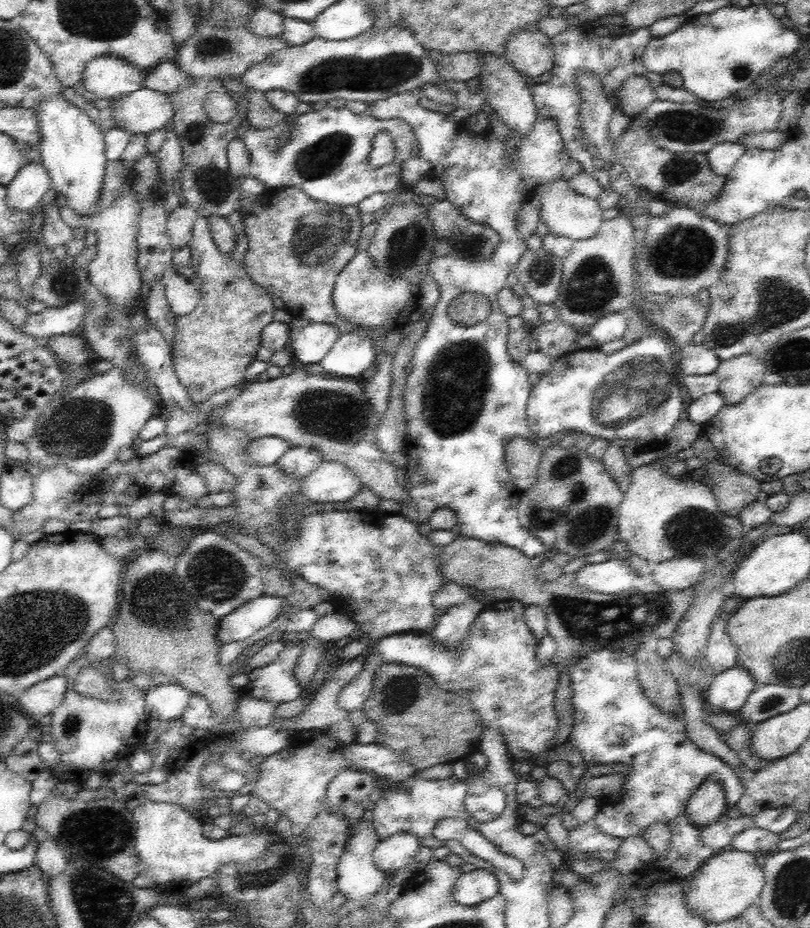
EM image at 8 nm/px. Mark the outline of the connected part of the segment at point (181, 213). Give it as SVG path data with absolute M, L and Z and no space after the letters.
M183 202L176 210L170 212L167 219L167 234L174 250L189 246L193 234L192 226L197 216L197 213Z

